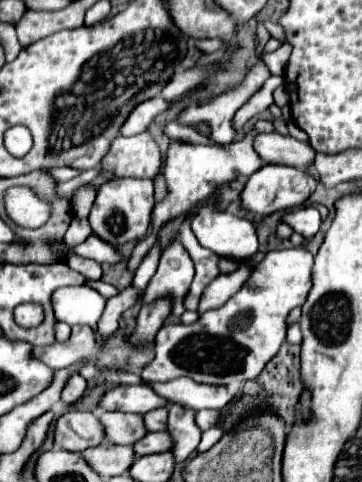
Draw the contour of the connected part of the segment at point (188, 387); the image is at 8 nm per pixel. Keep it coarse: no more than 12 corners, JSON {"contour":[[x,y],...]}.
{"contour":[[121,373],[123,383],[153,385],[169,405],[193,411],[221,409],[231,401],[225,387],[189,377],[145,383],[139,373]]}

